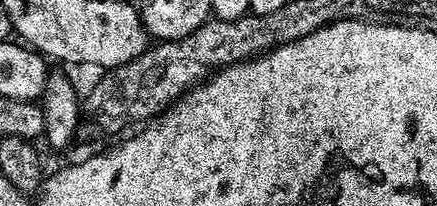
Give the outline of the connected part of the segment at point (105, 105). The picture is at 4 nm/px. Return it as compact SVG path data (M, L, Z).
M194 31L188 33L188 37L155 42L143 55L136 57L131 63L111 67L99 74L102 76L99 77L98 84L91 89L90 96L87 99L85 96L85 114L87 111L94 118L95 125L102 131L122 131L133 119L153 120L174 100L182 98L191 87L207 78L208 69L210 69L210 55L202 55L202 63L194 63Z

